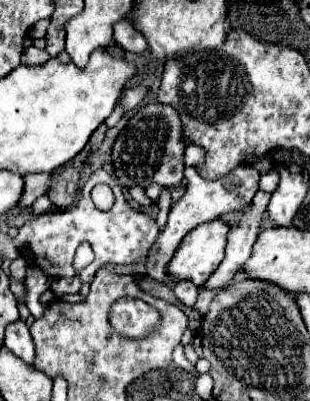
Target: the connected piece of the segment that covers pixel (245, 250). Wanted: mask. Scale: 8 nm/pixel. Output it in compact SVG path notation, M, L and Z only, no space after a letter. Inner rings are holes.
M266 191L256 193L256 197L252 201L252 207L244 213L240 223L234 225L232 231L228 233L226 257L220 263L220 267L216 269L216 273L212 273L210 279L204 283L204 289L208 289L208 291L222 289L222 287L232 283L232 279L238 271L242 271L246 259L252 253L252 245L256 243L258 223L260 223L260 217L266 211L266 205L269 204L270 198L270 193L266 193Z

